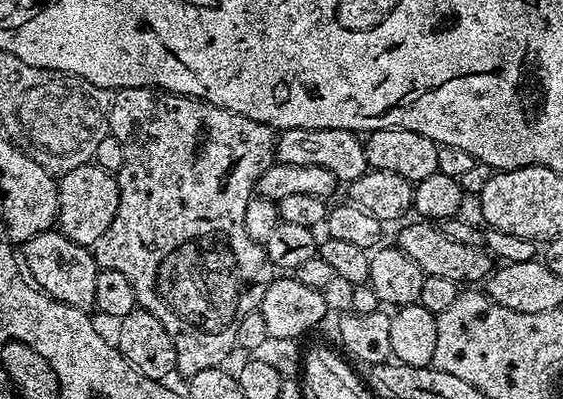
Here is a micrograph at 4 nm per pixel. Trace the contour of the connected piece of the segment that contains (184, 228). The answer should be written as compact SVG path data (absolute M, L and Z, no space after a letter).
M134 86L133 88L125 88L124 90L116 89L113 97L110 99L109 109L107 112L107 125L109 127L109 133L117 140L123 142L125 148L125 160L121 164L121 168L117 171L117 181L119 183L119 199L117 200L117 212L113 216L113 224L109 224L109 228L105 231L101 237L96 240L93 247L93 253L95 255L95 263L98 264L101 270L116 270L121 272L121 276L125 276L125 280L129 280L129 284L133 286L133 292L135 293L136 303L142 309L149 311L153 316L157 316L157 320L161 320L161 324L165 328L165 332L169 332L169 340L173 340L173 348L175 349L175 370L178 373L183 373L184 376L190 376L197 372L205 372L205 368L213 368L214 366L223 366L226 363L226 358L230 356L231 350L236 349L235 345L235 329L237 324L241 320L241 316L245 316L249 312L259 309L261 300L265 296L265 288L269 288L269 284L277 277L277 271L267 258L266 249L260 243L249 240L249 234L245 232L245 204L249 204L249 200L253 196L255 191L255 182L261 176L261 172L265 168L269 168L273 165L273 155L277 150L277 134L272 127L268 126L266 122L258 122L257 120L249 120L249 116L241 116L240 114L234 114L229 112L225 108L220 106L214 106L208 102L201 101L200 98L187 98L184 94L173 94L165 90L158 88L152 88L150 86Z

